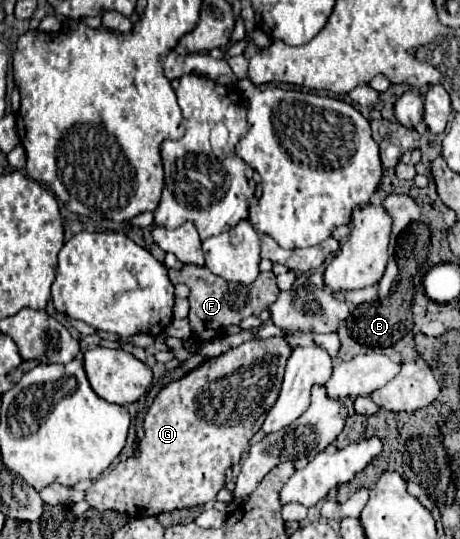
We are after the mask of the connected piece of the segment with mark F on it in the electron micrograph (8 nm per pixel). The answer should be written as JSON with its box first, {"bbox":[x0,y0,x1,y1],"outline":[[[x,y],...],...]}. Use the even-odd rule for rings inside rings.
{"bbox":[167,265,279,343],"outline":[[[183,265],[183,269],[179,269],[179,271],[169,269],[167,273],[169,273],[169,279],[171,279],[173,285],[185,283],[191,289],[191,295],[189,295],[189,303],[191,303],[189,325],[191,325],[193,339],[199,341],[199,343],[211,343],[221,335],[223,327],[227,329],[231,325],[239,325],[245,317],[259,315],[263,309],[269,309],[271,303],[279,295],[279,287],[275,283],[273,271],[261,273],[249,285],[229,283],[229,281],[219,279],[217,275],[213,275],[207,267],[199,267],[199,265]]]}

